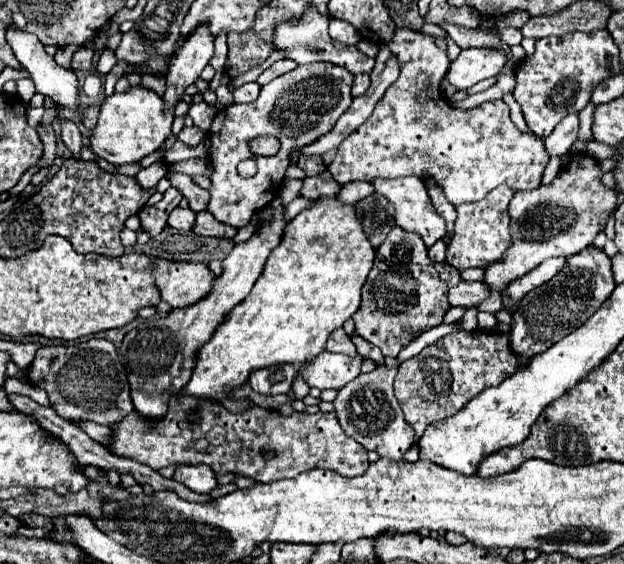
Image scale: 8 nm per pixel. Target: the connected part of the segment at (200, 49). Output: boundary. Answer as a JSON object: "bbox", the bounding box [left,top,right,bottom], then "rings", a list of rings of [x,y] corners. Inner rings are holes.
{"bbox":[164,26,214,106],"rings":[[[206,26],[198,28],[190,40],[176,52],[174,60],[170,62],[170,72],[166,76],[166,94],[164,102],[174,106],[182,100],[184,90],[194,84],[200,72],[206,68],[208,60],[214,54],[214,38]]]}

